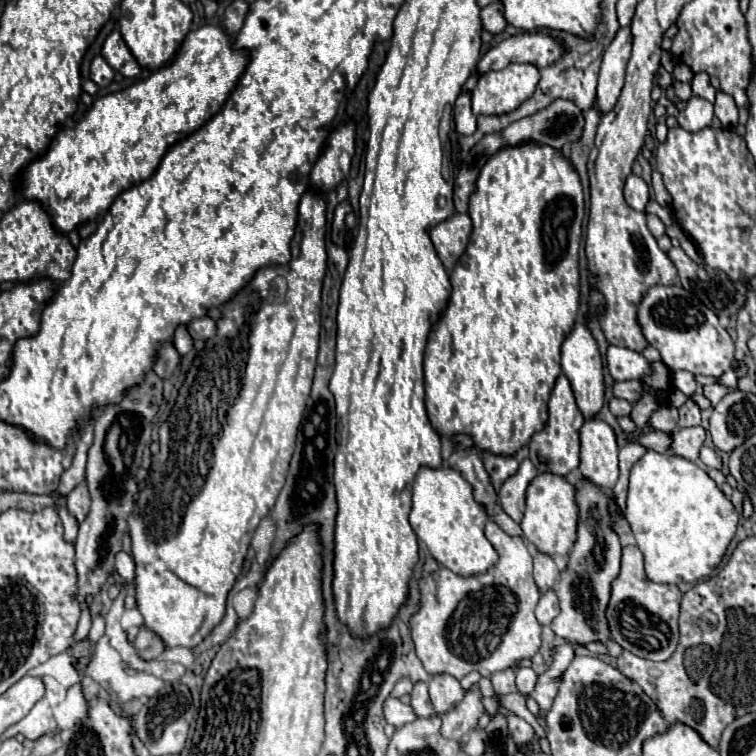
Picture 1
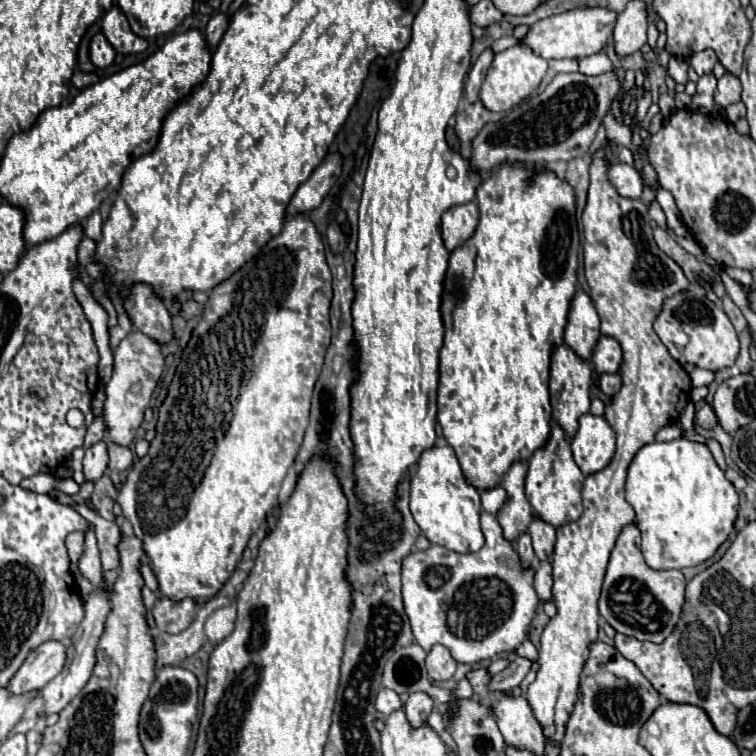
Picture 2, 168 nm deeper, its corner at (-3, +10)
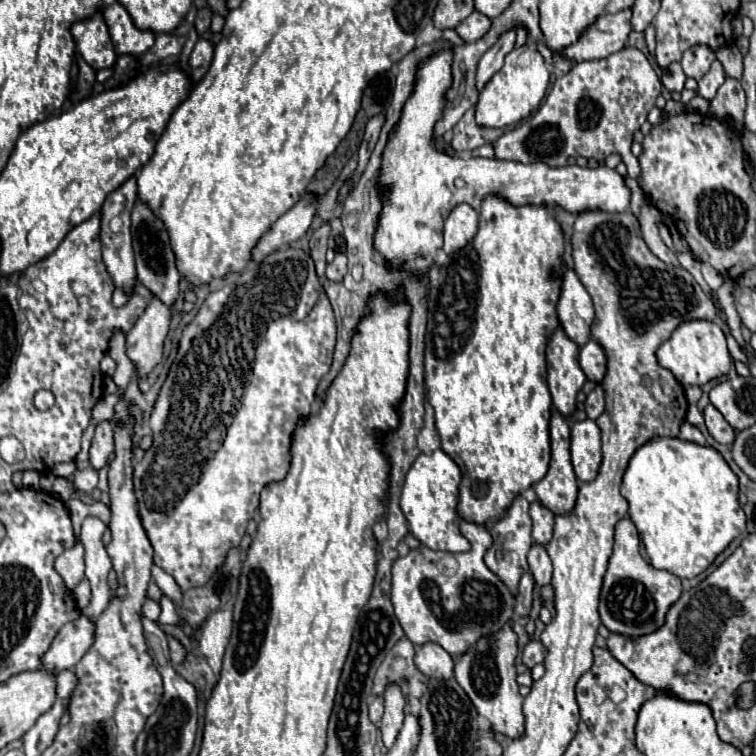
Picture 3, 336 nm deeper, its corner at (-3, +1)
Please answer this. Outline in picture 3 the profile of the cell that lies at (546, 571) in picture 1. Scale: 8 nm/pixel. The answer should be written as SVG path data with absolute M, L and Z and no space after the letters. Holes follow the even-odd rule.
M539 501L531 503L531 519L533 519L533 541L537 545L547 545L547 541L551 541L551 533L553 533L553 513L549 509L545 509Z

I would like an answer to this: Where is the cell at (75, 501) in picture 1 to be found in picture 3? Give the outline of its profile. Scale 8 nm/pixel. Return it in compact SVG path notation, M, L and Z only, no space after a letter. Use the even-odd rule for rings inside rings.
M101 421L95 429L95 437L91 441L91 449L89 449L89 463L95 471L103 469L107 465L109 455L115 451L115 443L113 443L113 429L109 425L109 421Z

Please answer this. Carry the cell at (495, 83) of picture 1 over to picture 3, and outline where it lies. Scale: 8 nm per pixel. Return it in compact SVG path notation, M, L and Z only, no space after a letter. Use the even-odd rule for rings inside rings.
M513 49L505 57L505 65L499 73L491 77L485 89L479 93L477 101L477 123L483 127L507 127L525 119L545 97L549 87L549 69L539 51L531 49L531 59L523 53L523 49Z

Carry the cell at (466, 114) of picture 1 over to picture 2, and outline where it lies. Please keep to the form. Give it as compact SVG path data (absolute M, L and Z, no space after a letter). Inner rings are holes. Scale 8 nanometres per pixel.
M485 48L481 52L481 56L477 58L477 62L471 66L469 70L469 76L467 76L467 82L465 82L465 98L469 102L477 102L479 98L479 90L481 90L481 84L485 80L485 74L493 62L493 50L491 48Z

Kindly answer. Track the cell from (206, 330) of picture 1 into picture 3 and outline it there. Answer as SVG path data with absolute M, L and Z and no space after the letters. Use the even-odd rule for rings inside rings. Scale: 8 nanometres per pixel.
M137 201L133 215L131 215L131 235L133 235L133 251L135 251L135 265L137 265L137 277L139 281L153 293L153 297L159 297L167 307L175 305L179 297L179 289L171 285L179 285L179 273L175 267L175 255L169 247L169 237L163 229L163 223L143 205Z

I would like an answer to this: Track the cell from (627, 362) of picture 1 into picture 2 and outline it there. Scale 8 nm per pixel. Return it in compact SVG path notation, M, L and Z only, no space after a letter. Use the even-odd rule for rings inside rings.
M601 336L593 348L591 354L591 362L595 366L597 374L605 374L605 372L619 372L619 364L623 360L619 342L611 336Z

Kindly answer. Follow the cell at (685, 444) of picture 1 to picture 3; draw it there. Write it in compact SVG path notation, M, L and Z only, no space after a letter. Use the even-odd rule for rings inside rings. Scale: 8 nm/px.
M707 405L707 407L705 407L703 417L705 417L705 425L707 425L709 435L711 435L717 443L721 443L721 445L731 445L731 443L733 443L735 431L731 429L731 425L723 419L723 415L721 415L713 405Z

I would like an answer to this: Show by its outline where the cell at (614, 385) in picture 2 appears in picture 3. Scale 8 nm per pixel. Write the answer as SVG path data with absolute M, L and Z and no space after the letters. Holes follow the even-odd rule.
M597 385L589 395L587 395L587 401L585 401L585 411L587 411L587 417L589 419L597 419L605 409L605 393L603 393L603 387Z

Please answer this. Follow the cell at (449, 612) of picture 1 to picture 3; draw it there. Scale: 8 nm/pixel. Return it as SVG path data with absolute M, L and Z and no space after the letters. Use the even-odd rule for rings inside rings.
M464 519L461 521L459 529L471 541L471 551L449 555L443 551L431 551L429 547L421 545L419 549L409 551L407 557L399 557L393 563L393 587L391 587L391 601L395 607L395 615L407 639L417 647L425 643L437 643L453 657L461 657L479 639L497 633L499 629L503 629L507 623L513 621L513 593L485 565L485 553L493 545L493 537L487 525Z

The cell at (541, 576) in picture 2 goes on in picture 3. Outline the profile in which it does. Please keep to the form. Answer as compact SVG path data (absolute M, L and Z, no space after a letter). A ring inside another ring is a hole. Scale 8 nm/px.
M533 545L531 551L529 551L529 555L527 555L527 561L529 561L529 569L533 573L535 583L539 587L549 585L551 583L551 559L547 557L545 547Z

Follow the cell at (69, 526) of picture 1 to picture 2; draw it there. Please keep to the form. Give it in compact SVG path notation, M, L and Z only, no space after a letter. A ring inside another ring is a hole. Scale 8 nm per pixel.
M87 480L83 486L81 486L81 490L79 490L79 494L75 494L73 496L73 500L67 500L65 504L71 504L71 502L83 502L83 500L87 500L91 494L93 494L93 488L95 488L95 482L91 482L91 480Z

